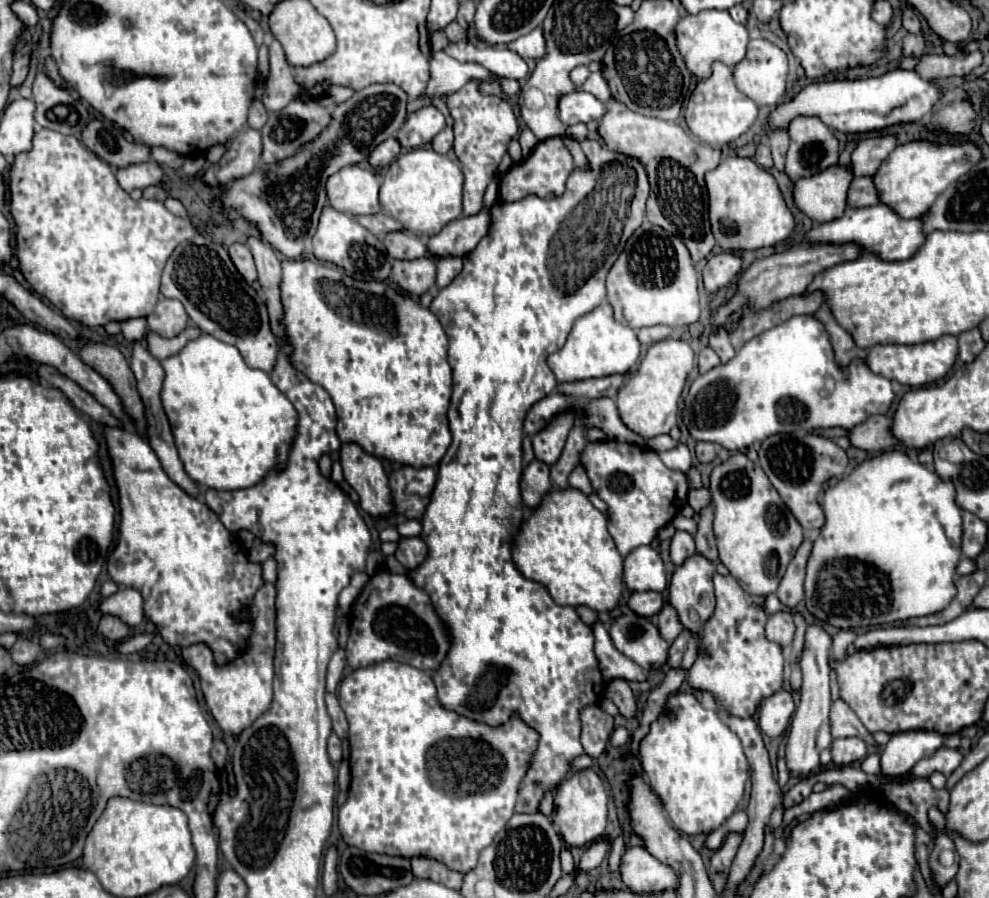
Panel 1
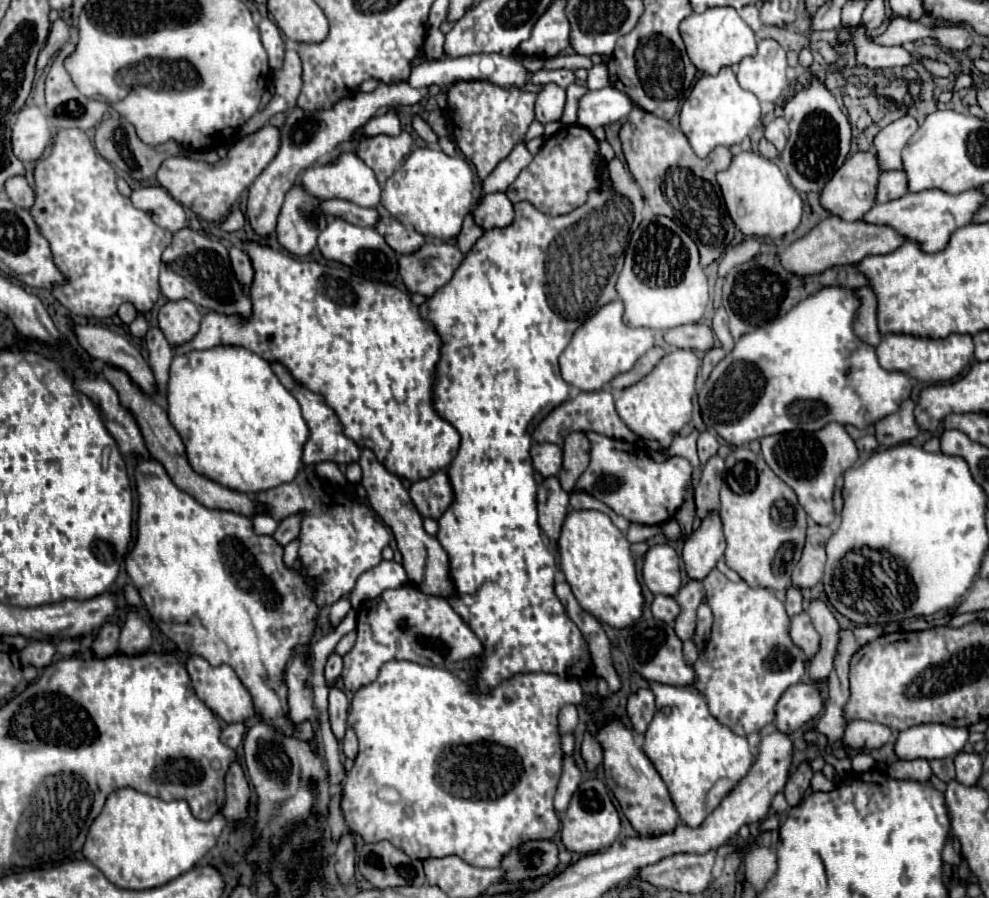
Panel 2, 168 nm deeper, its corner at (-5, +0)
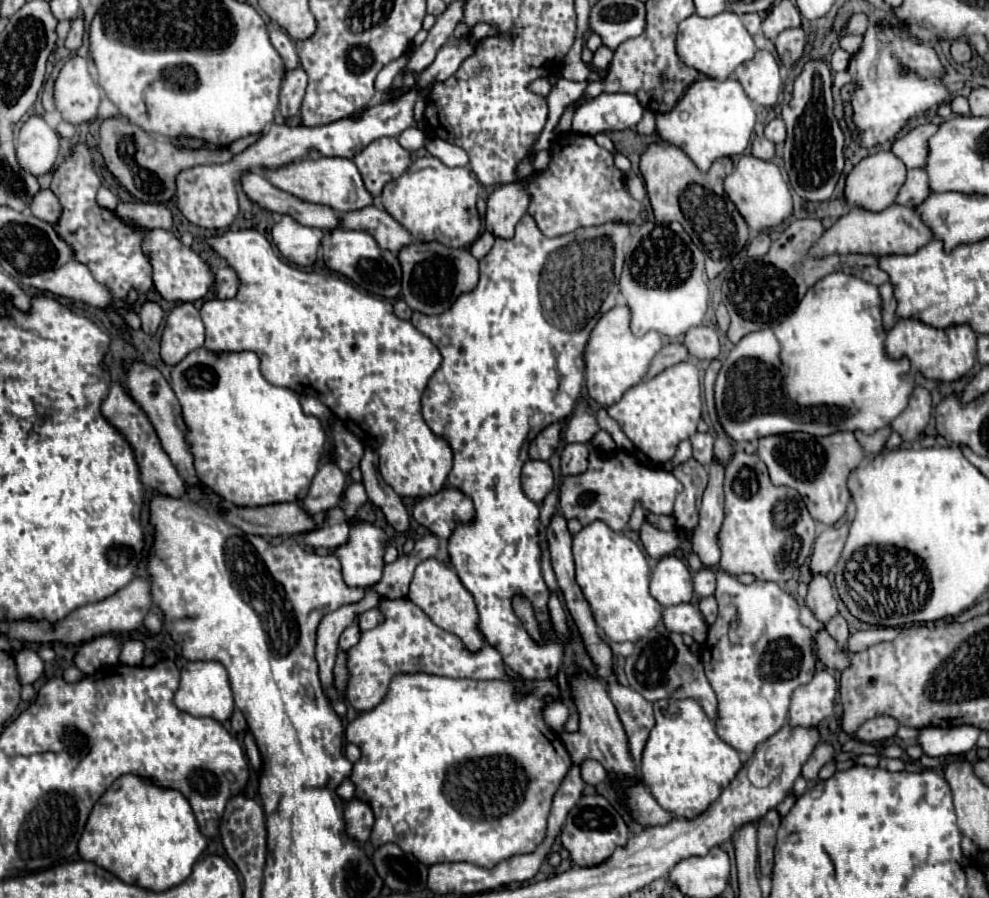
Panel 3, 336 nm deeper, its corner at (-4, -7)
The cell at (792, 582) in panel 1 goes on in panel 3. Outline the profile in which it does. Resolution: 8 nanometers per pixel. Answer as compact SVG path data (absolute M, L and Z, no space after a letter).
M848 523L842 527L828 527L826 531L822 531L812 545L812 555L810 555L810 573L812 575L828 575L832 571L832 567L836 565L844 541L848 535Z

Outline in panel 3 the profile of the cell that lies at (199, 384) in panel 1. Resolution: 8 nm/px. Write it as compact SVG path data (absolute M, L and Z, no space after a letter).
M200 347L172 367L170 385L182 407L186 445L194 457L194 469L200 483L226 501L242 507L302 501L306 497L326 447L326 435L316 417L302 413L298 395L292 389L276 387L262 377L256 353L240 351L214 355Z

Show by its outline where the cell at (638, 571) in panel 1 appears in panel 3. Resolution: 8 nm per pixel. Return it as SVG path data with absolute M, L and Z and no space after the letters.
M674 555L658 561L650 577L650 595L662 605L680 605L692 601L692 577L688 567Z

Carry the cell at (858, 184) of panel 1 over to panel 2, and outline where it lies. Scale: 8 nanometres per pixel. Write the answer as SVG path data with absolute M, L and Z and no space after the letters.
M889 170L889 172L883 172L883 178L879 180L877 202L889 202L889 200L905 196L907 192L909 192L907 174L903 170Z

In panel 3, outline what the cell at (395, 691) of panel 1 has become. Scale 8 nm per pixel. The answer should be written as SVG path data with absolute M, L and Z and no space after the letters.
M398 673L394 681L390 681L390 689L386 697L382 699L382 705L378 709L372 709L370 713L358 713L348 725L346 725L346 741L360 747L362 755L354 763L354 769L350 773L350 781L356 787L356 799L366 801L374 811L374 829L370 833L370 843L374 847L396 843L406 849L406 853L418 857L422 865L432 867L436 863L452 863L452 861L466 861L474 863L478 867L494 867L504 859L510 859L514 855L526 855L534 853L534 849L546 839L546 819L550 813L552 797L562 783L566 771L570 769L572 761L566 753L560 737L550 731L550 727L544 721L544 705L548 705L548 699L562 701L562 687L556 679L496 679L496 681L474 681L474 679L450 679L450 677L438 677L428 673Z

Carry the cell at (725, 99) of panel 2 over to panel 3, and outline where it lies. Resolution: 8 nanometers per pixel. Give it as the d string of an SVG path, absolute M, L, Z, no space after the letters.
M732 77L722 83L714 79L700 79L694 85L690 85L690 89L670 113L656 115L656 129L660 137L680 147L702 171L708 171L712 161L720 157L740 155L750 143L754 125L754 105L746 97L742 85Z

